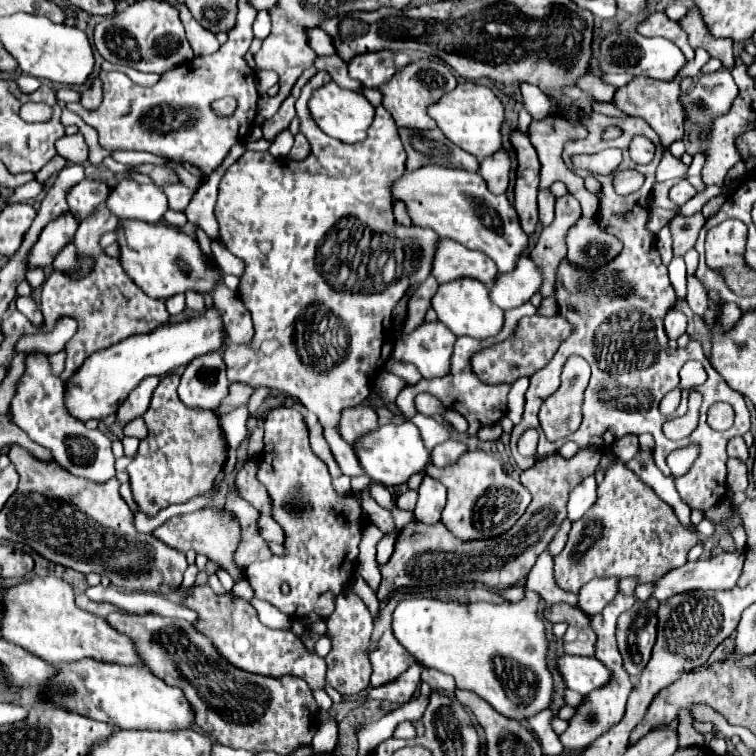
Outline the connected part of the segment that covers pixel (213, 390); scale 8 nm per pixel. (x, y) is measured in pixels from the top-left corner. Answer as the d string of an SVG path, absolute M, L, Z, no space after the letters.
M214 352L194 358L194 362L186 366L178 386L178 396L190 408L214 410L228 394L228 386L230 382L226 380L224 360Z

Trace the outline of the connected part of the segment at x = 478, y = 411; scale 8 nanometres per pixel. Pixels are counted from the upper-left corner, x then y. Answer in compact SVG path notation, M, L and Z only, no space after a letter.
M526 302L522 306L508 310L504 312L504 325L499 334L495 337L488 338L485 340L474 340L470 336L458 336L456 338L456 344L454 344L454 354L450 358L450 374L446 374L446 378L432 378L432 380L426 380L422 378L418 384L414 386L406 386L398 398L396 398L396 406L398 410L404 414L406 420L411 420L415 416L414 410L414 396L426 392L438 398L442 405L448 408L454 408L456 412L460 412L466 420L468 420L468 436L476 436L476 432L482 428L482 426L494 426L498 424L504 416L506 416L506 394L510 390L508 384L500 384L500 386L488 386L488 384L482 384L476 374L470 370L470 356L486 346L493 346L503 342L512 336L517 323L524 316L530 316L537 314L538 309L531 304Z

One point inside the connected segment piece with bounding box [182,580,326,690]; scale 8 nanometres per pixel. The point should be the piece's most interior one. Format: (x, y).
(232, 625)

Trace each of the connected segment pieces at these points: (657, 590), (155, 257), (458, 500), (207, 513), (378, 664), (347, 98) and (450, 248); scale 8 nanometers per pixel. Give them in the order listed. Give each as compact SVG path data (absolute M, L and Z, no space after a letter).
M724 552L708 560L686 562L680 568L670 570L654 584L652 598L662 602L674 594L690 590L728 590L736 586L742 572L744 552Z
M122 220L116 226L116 242L120 246L118 258L124 272L152 298L170 298L186 290L204 294L212 292L218 282L218 274L200 252L198 242L174 226Z
M482 450L466 452L454 466L436 468L430 464L426 474L440 480L448 488L448 500L442 510L442 524L462 540L478 540L506 532L526 512L532 500L530 492L520 482L512 480L494 456Z
M208 508L208 510L196 510L192 514L174 516L168 522L164 522L162 526L158 526L152 534L158 540L162 540L164 544L168 544L168 546L172 546L172 548L176 548L180 552L194 550L198 554L206 554L220 568L224 568L226 572L230 572L232 578L242 578L242 572L232 562L232 554L234 554L234 550L236 550L236 546L240 542L240 526L232 518L232 514L226 512L226 510Z
M388 630L382 636L382 642L378 650L370 654L370 664L372 664L372 686L386 684L400 676L404 670L408 670L416 660L400 642L394 638L392 630Z
M334 80L328 82L326 86L320 86L318 90L314 90L310 102L308 102L312 120L318 124L318 128L322 132L326 132L332 138L338 138L342 142L354 144L366 138L366 128L372 124L374 118L374 106L358 92L352 90L344 90L340 88Z
M442 238L438 240L430 274L440 284L452 282L464 276L476 278L482 284L492 284L498 270L496 270L496 264L486 254L480 254L478 250L468 250L458 242Z

